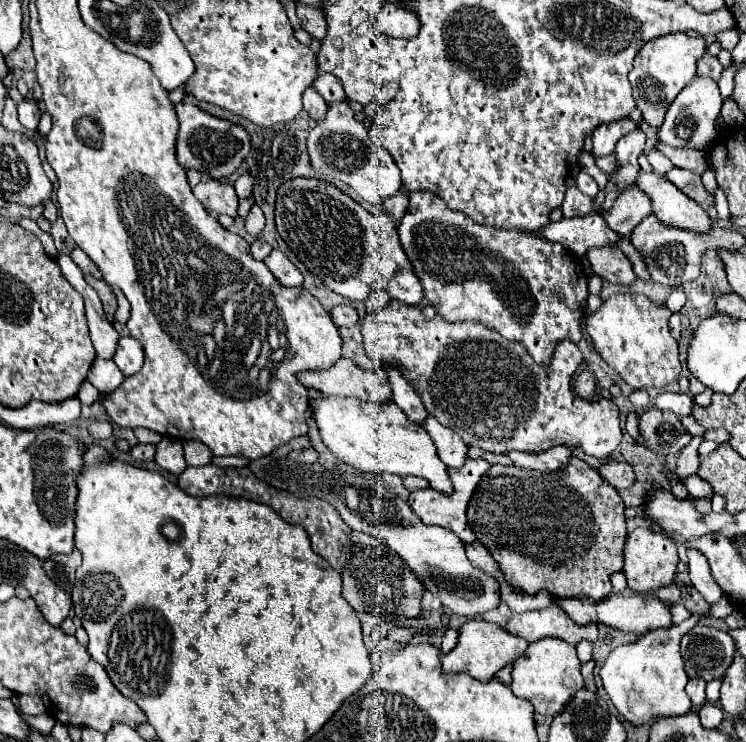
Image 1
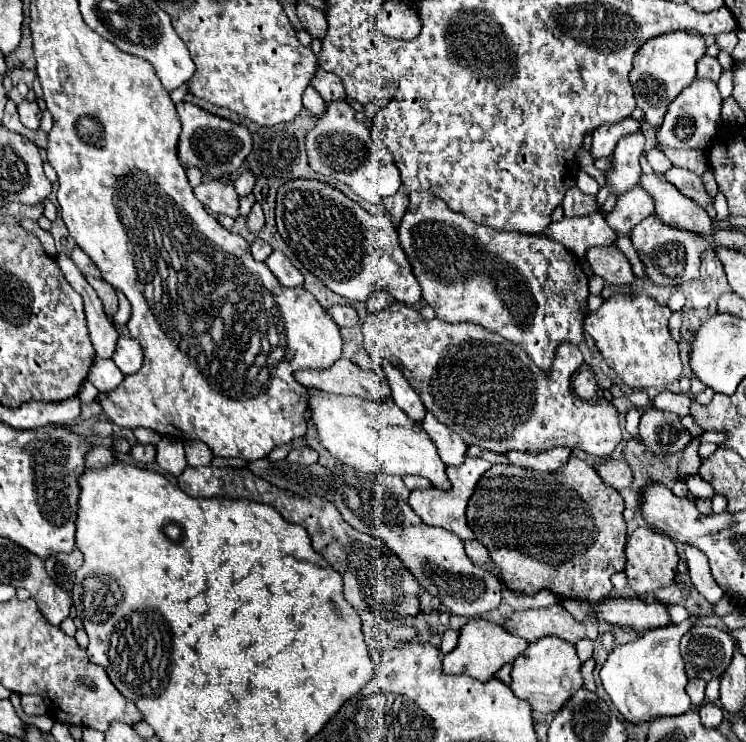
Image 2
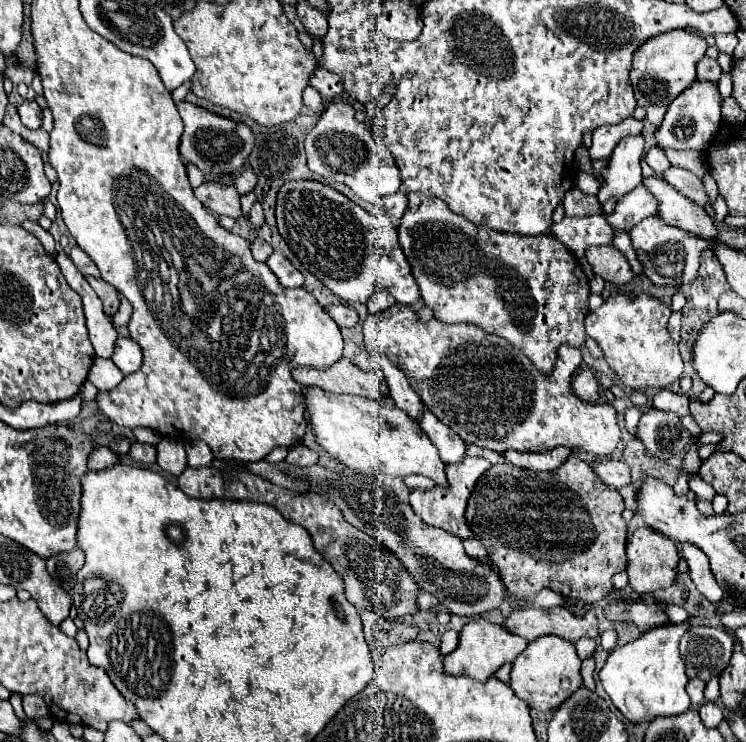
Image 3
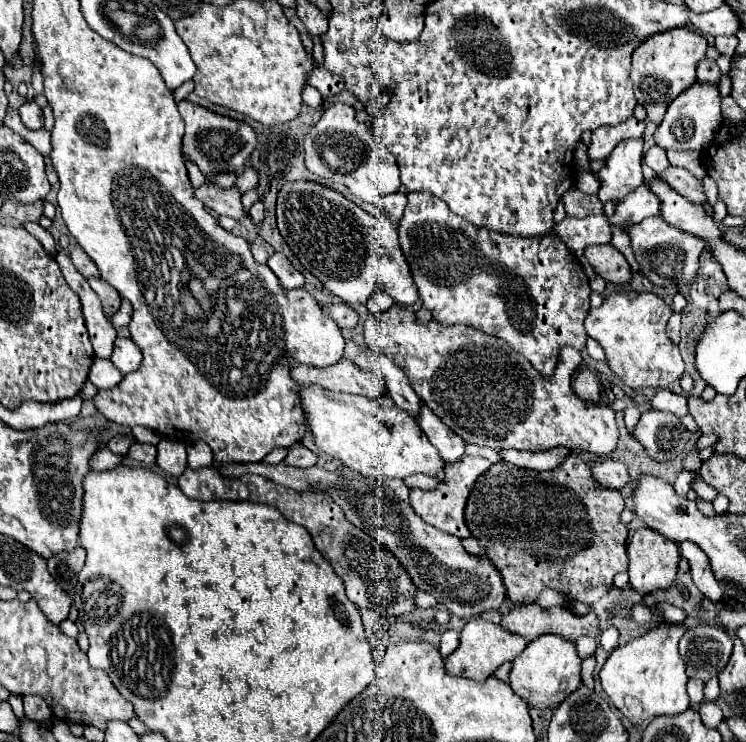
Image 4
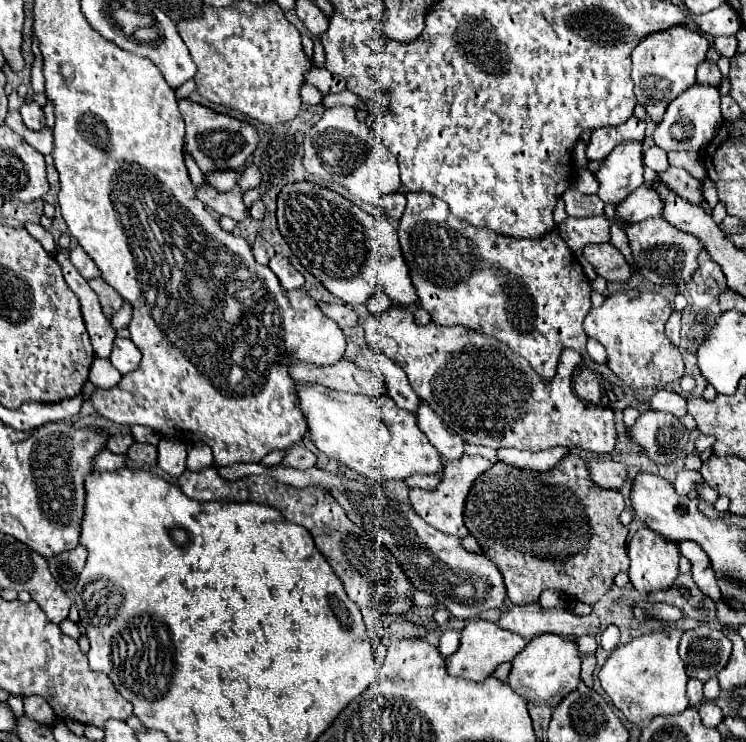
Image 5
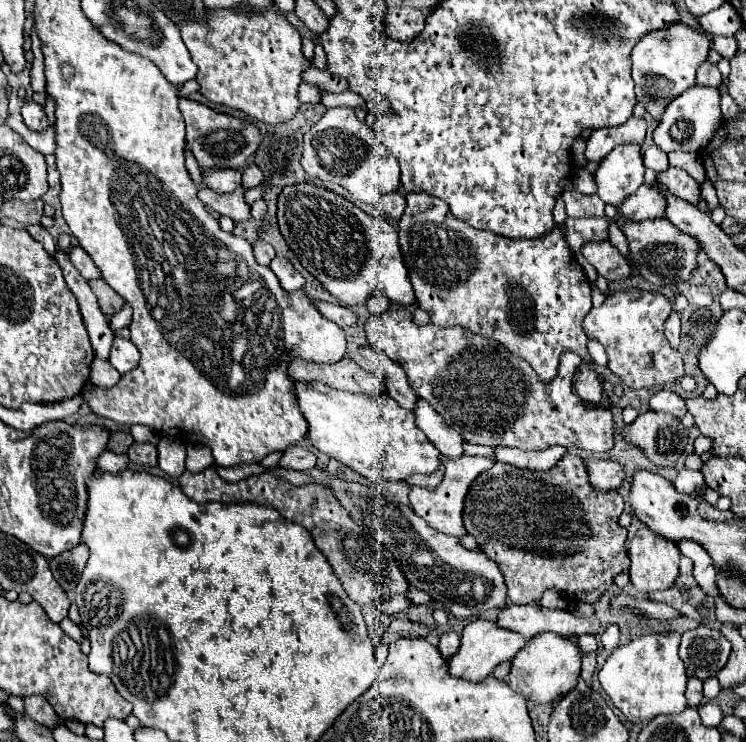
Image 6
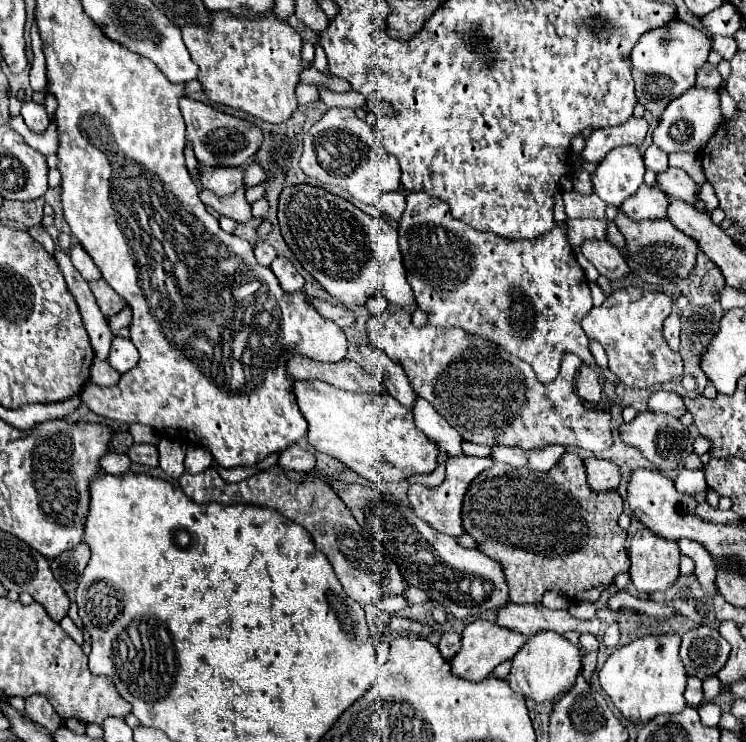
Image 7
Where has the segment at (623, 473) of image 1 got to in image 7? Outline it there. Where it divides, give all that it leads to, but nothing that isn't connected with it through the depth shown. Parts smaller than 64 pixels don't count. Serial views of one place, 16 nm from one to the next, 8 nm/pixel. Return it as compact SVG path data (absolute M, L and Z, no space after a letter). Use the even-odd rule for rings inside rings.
M590 456L584 460L586 474L588 474L588 486L594 492L608 492L618 486L618 466L610 460Z

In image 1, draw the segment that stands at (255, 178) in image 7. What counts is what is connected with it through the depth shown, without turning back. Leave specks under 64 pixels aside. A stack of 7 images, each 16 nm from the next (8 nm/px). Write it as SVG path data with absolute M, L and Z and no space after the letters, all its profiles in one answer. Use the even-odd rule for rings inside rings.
M244 172L236 182L234 182L234 188L236 188L236 194L240 198L244 196L250 196L252 194L252 186L254 186L254 178L250 172Z

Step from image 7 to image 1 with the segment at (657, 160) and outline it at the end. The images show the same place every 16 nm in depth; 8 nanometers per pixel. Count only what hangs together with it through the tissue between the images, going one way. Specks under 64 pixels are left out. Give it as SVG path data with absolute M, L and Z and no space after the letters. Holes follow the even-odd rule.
M656 148L648 152L648 162L650 162L650 166L654 168L656 174L666 174L672 168L672 162L660 150L656 150Z

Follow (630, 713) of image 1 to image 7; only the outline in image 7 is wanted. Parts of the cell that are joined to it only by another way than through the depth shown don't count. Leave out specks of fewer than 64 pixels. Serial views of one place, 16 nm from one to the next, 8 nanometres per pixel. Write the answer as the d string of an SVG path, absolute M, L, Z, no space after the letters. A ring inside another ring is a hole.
M644 636L614 650L600 670L600 684L630 722L646 724L658 714L682 712L686 708L686 670L680 660L680 636Z

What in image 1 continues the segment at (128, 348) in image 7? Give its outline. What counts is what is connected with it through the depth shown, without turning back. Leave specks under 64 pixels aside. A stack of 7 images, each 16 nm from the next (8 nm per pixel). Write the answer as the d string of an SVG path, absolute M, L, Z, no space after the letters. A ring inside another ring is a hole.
M126 336L126 338L120 338L118 340L118 346L116 346L116 354L112 358L116 362L116 366L122 370L124 376L132 376L136 374L142 364L144 364L144 352L142 352L142 346L138 344L138 340Z

